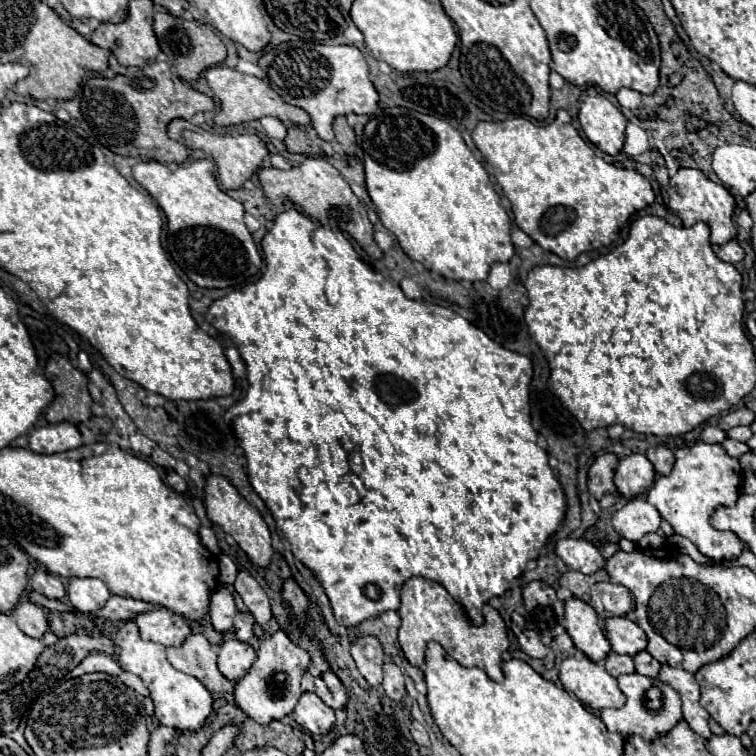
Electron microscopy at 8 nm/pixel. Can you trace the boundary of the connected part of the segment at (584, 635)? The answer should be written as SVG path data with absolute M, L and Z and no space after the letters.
M579 598L565 600L565 622L563 622L567 634L575 642L575 646L589 656L593 662L605 660L605 656L611 652L609 640L605 638L597 612Z

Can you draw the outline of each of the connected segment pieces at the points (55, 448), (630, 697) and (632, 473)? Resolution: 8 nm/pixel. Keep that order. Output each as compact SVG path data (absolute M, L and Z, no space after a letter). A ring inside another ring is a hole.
M59 422L59 424L47 424L41 428L35 428L29 434L29 448L39 454L55 454L79 448L83 444L81 434L75 424L71 422Z
M637 672L619 676L617 682L621 692L627 696L627 702L619 710L601 710L601 720L605 722L609 732L619 732L623 738L637 734L643 736L645 740L653 740L657 736L667 734L681 720L681 700L679 694L669 684L663 684L661 680L653 680ZM653 688L657 688L659 694Z
M631 454L619 460L615 472L615 486L627 500L645 496L655 482L655 468L645 454Z

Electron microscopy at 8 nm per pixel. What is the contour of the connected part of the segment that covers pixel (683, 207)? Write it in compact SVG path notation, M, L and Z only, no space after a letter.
M681 168L671 178L669 208L683 220L683 226L693 226L695 222L705 222L711 228L711 244L715 244L715 246L721 246L737 236L735 224L733 224L733 210L735 210L733 196L721 184L711 182L701 170Z

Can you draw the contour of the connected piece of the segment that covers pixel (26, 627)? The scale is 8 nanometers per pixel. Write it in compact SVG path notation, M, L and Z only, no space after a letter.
M21 602L17 608L11 612L17 626L31 638L43 638L43 634L49 630L45 610L39 604L33 602Z

